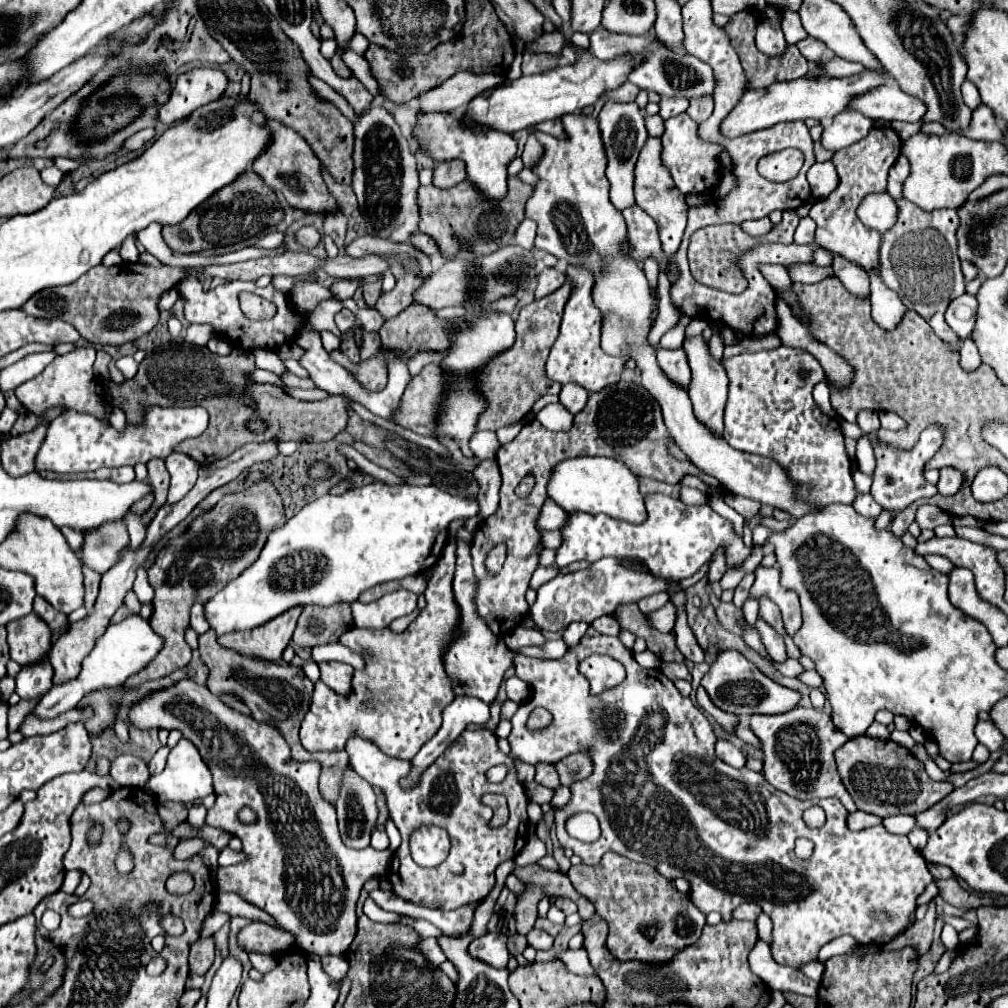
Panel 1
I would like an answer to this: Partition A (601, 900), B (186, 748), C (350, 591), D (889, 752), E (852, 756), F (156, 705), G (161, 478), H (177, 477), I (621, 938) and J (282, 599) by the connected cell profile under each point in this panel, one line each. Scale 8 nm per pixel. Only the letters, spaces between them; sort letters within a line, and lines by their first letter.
A I
B
C J
D E
F
G
H

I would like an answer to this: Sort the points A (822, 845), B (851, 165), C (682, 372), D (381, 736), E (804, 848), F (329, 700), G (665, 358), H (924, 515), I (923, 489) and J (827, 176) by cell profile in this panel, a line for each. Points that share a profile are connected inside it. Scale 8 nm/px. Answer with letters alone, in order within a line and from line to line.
A
B
C G
D F
E
H
I
J

